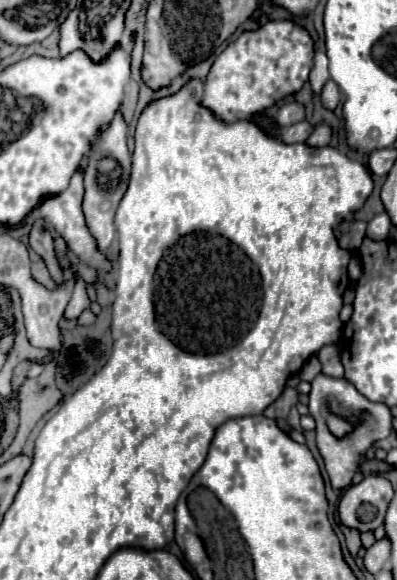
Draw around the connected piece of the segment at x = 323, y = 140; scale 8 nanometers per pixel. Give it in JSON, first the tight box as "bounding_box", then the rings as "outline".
{"bounding_box":[306,124,330,146],"outline":[[[320,124],[320,126],[316,126],[314,130],[312,130],[312,134],[310,134],[310,138],[306,140],[306,144],[308,146],[326,146],[330,142],[330,128],[328,126],[324,126],[324,124]]]}

